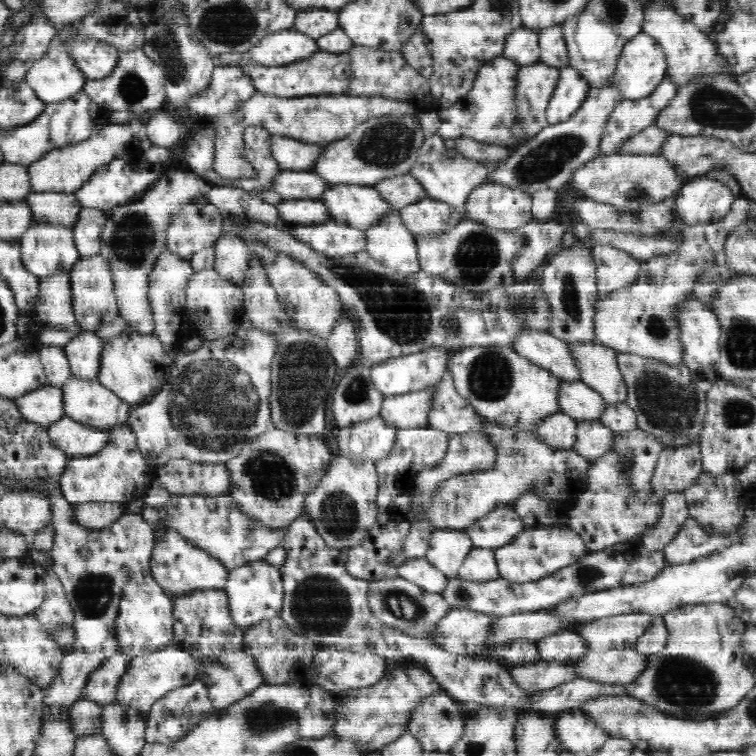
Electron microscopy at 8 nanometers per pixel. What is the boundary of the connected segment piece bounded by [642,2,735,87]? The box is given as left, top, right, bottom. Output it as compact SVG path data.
M650 2L644 10L642 32L653 36L663 48L667 60L667 76L678 87L686 87L694 79L726 76L735 78L732 65L718 52L714 42L704 34L693 22L680 16L666 2Z

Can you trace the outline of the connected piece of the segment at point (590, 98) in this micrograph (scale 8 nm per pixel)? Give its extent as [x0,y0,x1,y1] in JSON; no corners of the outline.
[490,86,623,196]

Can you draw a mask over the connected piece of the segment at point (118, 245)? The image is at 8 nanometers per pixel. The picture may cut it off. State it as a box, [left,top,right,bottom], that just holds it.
[99,170,211,334]

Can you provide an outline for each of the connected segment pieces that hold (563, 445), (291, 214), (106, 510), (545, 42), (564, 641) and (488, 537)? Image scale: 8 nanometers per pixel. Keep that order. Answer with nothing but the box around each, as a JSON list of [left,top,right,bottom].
[[532,412,578,449],[277,199,330,224],[74,501,125,531],[538,23,569,68],[536,630,589,662],[464,503,527,549]]

